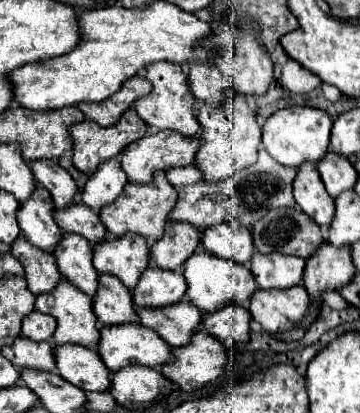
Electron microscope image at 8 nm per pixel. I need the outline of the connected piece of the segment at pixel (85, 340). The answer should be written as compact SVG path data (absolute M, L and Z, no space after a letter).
M62 280L62 286L58 286L58 290L54 290L54 294L40 294L36 298L36 310L50 314L56 318L58 328L54 332L54 344L62 346L62 344L80 344L86 348L98 348L98 340L100 340L100 330L96 324L96 314L92 308L92 298L82 294L76 286L72 286L68 280Z

